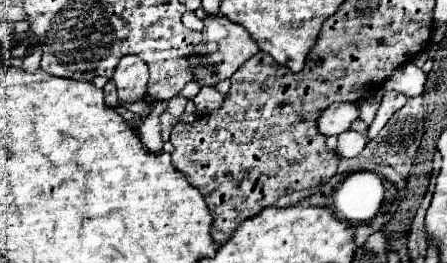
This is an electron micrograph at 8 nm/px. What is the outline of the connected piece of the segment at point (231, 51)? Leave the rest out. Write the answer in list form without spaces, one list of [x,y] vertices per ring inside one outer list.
[[[207,16],[203,22],[203,42],[195,48],[197,54],[191,56],[189,62],[193,64],[193,76],[201,86],[215,86],[217,82],[231,78],[239,66],[243,66],[251,56],[259,52],[259,46],[243,26],[229,22],[225,16]]]

